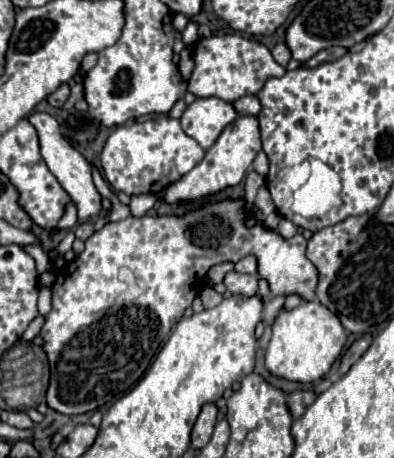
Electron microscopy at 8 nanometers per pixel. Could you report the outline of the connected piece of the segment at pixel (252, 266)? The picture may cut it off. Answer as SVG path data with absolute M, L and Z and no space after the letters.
M246 255L244 259L240 259L240 261L236 263L236 271L238 271L238 273L256 275L256 257L254 257L254 255Z

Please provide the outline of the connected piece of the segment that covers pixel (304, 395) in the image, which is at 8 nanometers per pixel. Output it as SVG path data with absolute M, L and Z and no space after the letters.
M294 391L288 395L286 403L288 403L288 409L292 413L292 417L300 417L304 413L304 409L308 409L308 405L312 405L312 401L316 399L314 391Z

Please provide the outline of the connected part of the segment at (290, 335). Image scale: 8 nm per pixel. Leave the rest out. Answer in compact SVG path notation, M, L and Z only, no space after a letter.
M304 301L292 311L282 311L272 325L272 339L266 349L266 369L282 379L312 383L322 379L346 345L346 329L340 319L324 309L320 301Z

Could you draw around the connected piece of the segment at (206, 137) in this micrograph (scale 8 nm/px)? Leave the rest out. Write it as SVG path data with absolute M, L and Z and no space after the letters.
M218 97L196 99L192 105L186 107L180 123L186 135L194 137L202 149L214 145L222 129L234 123L238 117L232 103L222 101Z

